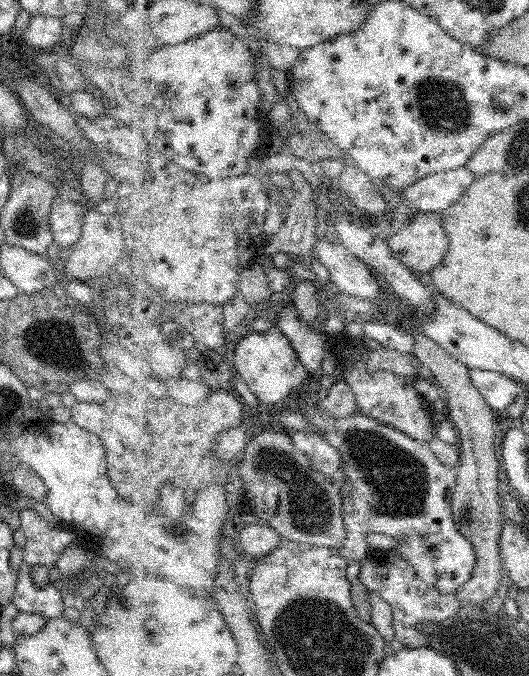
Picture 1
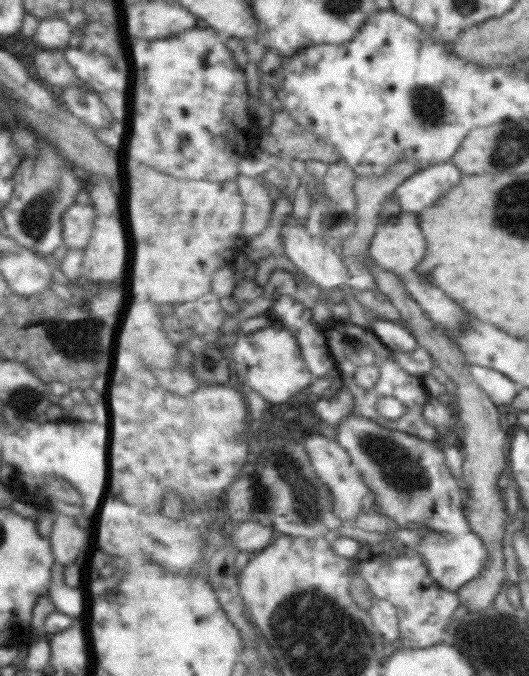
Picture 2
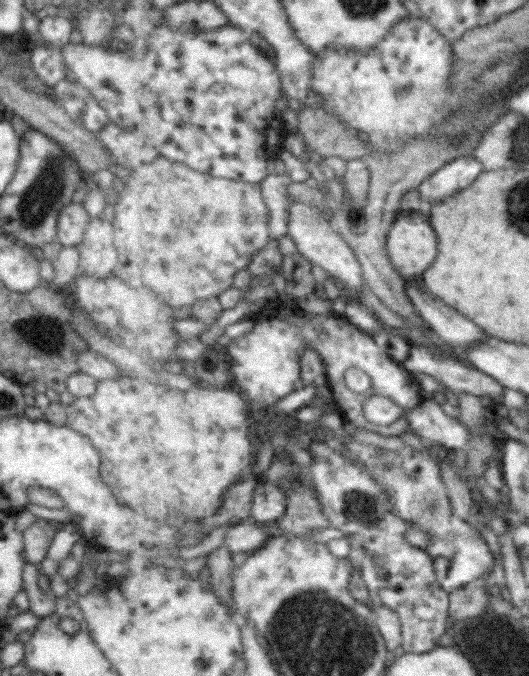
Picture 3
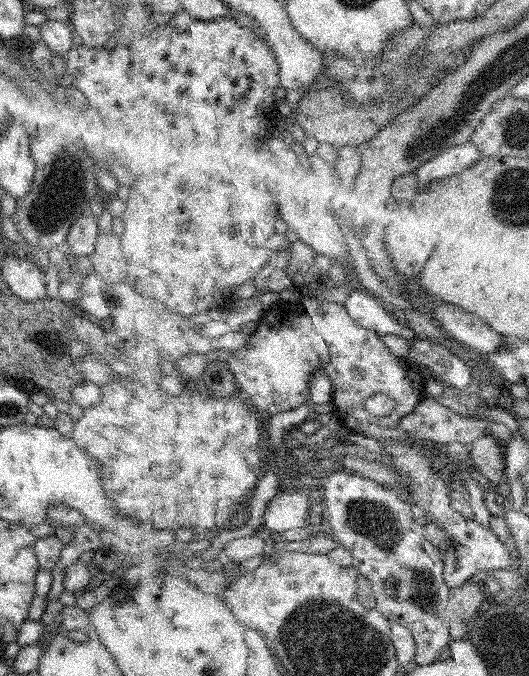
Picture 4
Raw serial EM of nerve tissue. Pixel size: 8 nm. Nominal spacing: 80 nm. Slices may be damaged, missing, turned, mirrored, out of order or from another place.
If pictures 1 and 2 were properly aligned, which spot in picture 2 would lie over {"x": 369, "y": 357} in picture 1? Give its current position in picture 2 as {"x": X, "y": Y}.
{"x": 376, "y": 355}

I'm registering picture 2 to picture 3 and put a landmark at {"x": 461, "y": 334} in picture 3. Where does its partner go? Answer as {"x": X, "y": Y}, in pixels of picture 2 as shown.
{"x": 468, "y": 332}

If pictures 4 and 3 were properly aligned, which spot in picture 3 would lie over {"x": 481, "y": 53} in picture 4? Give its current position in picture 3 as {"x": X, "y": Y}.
{"x": 490, "y": 64}

